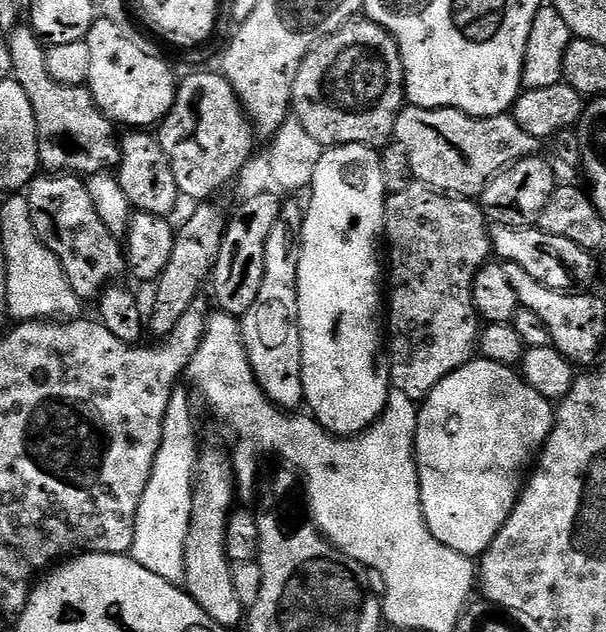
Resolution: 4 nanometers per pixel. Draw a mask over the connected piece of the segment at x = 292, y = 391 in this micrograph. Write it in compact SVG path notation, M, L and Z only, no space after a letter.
M285 199L280 206L278 222L274 222L270 230L270 238L266 238L266 262L262 274L262 290L258 290L258 298L254 298L254 306L246 310L240 320L240 336L244 339L244 349L252 367L254 378L268 400L277 408L296 410L305 403L304 383L302 382L302 338L298 322L298 262L300 261L300 235L304 229L305 209L295 204L295 199Z

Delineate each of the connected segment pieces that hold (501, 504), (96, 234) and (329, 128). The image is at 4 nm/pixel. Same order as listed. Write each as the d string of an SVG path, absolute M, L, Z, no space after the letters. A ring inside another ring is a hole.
M473 358L458 370L454 370L446 378L442 378L442 382L438 382L438 386L434 386L434 390L430 390L428 397L419 405L418 426L416 427L416 469L418 470L418 482L420 483L420 505L430 534L434 538L438 538L438 542L442 542L442 546L446 546L458 554L469 558L483 556L484 551L490 546L490 542L494 542L498 530L502 530L502 526L506 526L516 501L520 499L520 493L526 483L526 473L533 467L540 449L548 441L553 423L553 401L542 398L542 394L538 394L538 390L530 387L515 367L490 362L483 358Z
M40 174L28 185L30 222L45 246L55 254L74 294L81 302L92 300L115 276L125 275L126 252L121 241L98 218L88 185L76 174Z
M353 18L335 34L315 44L310 54L306 54L298 70L298 78L294 78L291 111L306 128L307 134L320 143L324 150L347 144L383 150L393 143L396 119L405 104L404 67L394 38L373 20Z

